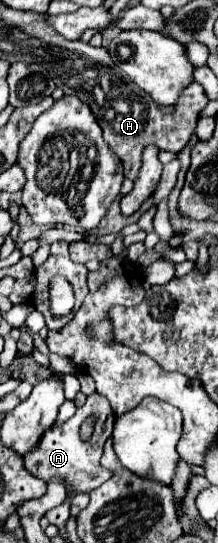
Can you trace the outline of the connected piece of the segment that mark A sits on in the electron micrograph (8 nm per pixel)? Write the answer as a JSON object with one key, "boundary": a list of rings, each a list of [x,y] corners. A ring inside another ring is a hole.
{"boundary":[[[92,393],[86,403],[82,407],[76,409],[74,417],[70,421],[66,421],[62,427],[50,427],[50,431],[46,431],[46,435],[42,437],[42,443],[30,451],[30,455],[26,455],[24,459],[24,467],[40,481],[48,483],[52,479],[60,479],[64,481],[66,485],[66,491],[78,495],[78,493],[90,493],[94,491],[96,487],[100,487],[104,481],[108,481],[114,473],[112,471],[104,471],[104,467],[100,465],[100,457],[104,453],[104,443],[106,439],[110,437],[112,433],[112,425],[114,425],[114,411],[108,403],[108,399],[100,393]],[[96,413],[98,415],[98,421],[96,421],[96,427],[94,427],[94,435],[88,443],[84,443],[80,437],[78,437],[78,429],[82,425],[82,421]]]}

